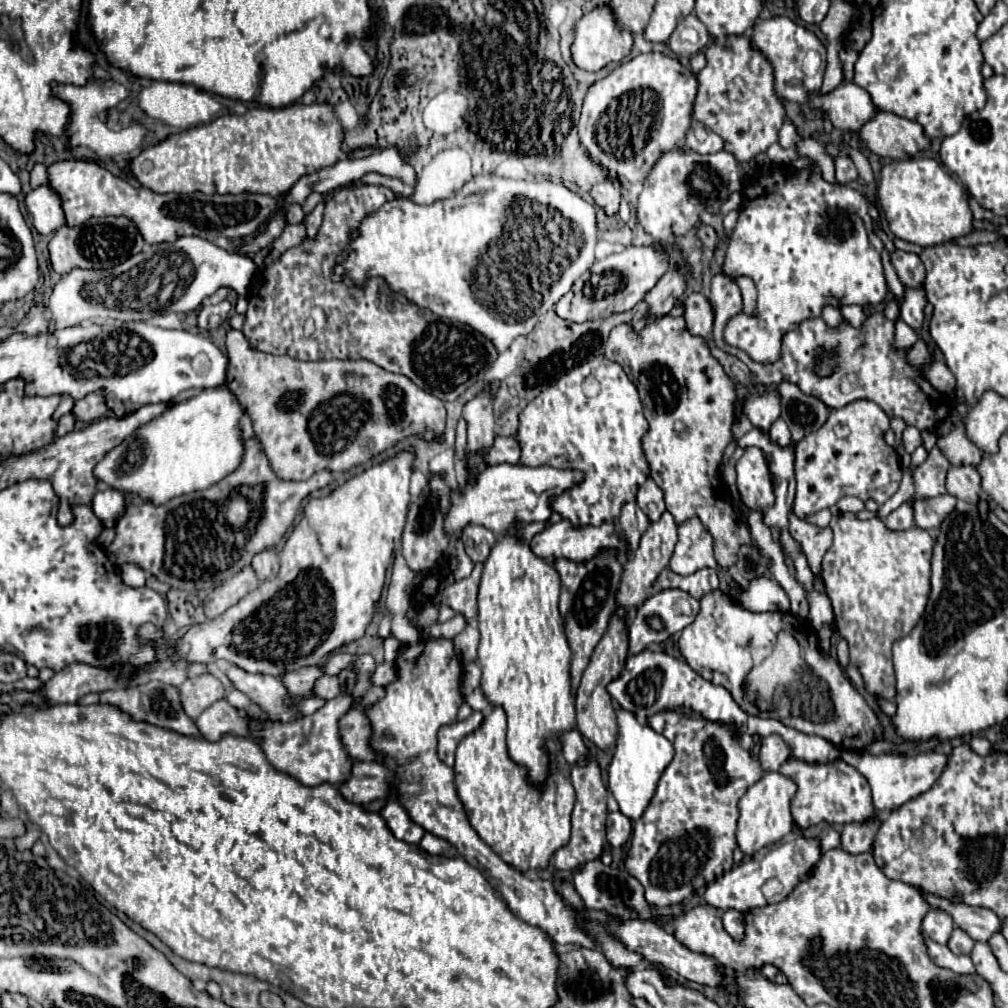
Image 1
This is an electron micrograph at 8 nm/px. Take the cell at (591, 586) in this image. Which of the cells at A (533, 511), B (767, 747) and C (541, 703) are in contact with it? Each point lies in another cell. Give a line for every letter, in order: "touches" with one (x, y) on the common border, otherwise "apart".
A: apart
B: apart
C: touches (563, 627)

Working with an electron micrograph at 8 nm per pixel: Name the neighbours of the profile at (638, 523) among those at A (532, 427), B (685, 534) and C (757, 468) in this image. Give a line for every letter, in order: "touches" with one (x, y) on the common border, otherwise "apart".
A: touches (622, 506)
B: apart
C: apart

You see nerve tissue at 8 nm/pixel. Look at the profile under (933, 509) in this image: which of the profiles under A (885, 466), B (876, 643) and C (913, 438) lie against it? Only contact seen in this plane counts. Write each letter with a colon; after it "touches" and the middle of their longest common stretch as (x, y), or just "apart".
A: apart
B: touches (923, 529)
C: apart

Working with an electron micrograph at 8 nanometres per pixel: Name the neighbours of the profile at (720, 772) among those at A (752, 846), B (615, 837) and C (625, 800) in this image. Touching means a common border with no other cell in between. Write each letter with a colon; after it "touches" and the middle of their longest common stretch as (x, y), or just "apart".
A: touches (738, 808)
B: touches (631, 832)
C: touches (664, 768)

